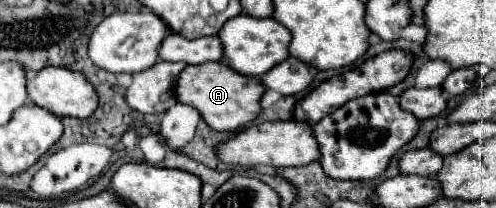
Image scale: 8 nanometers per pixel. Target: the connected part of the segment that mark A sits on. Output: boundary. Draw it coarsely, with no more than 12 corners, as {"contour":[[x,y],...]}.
{"contour":[[225,62],[187,66],[177,100],[213,130],[261,112],[265,86]]}

